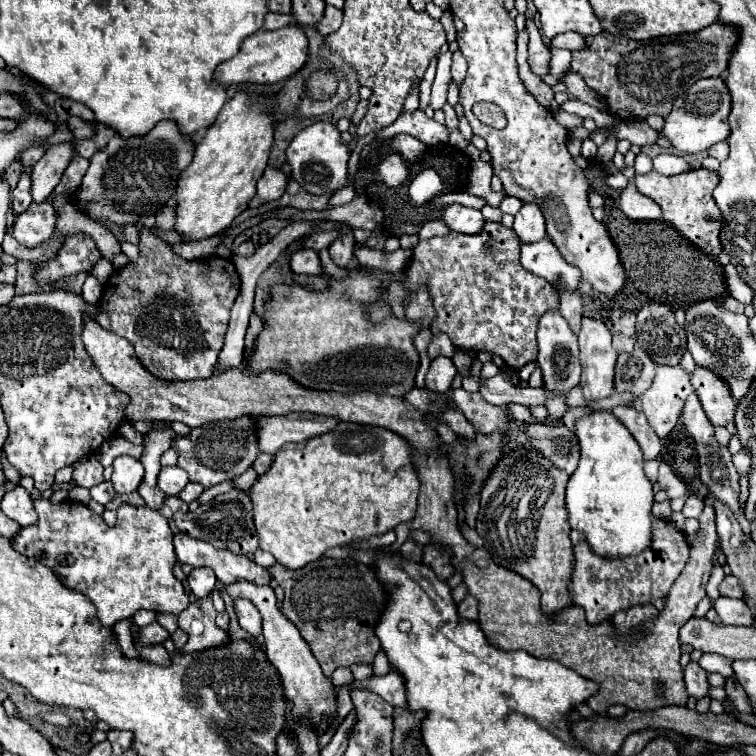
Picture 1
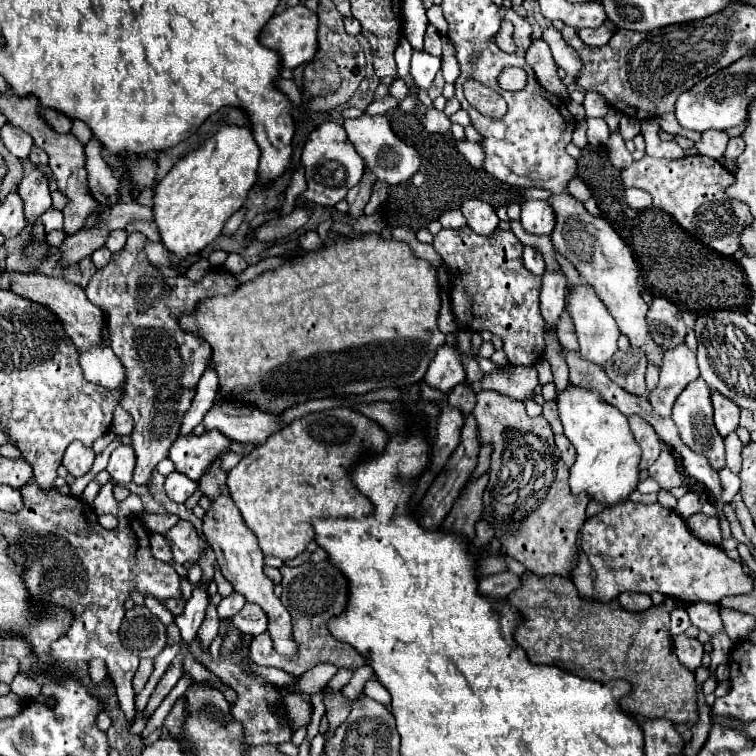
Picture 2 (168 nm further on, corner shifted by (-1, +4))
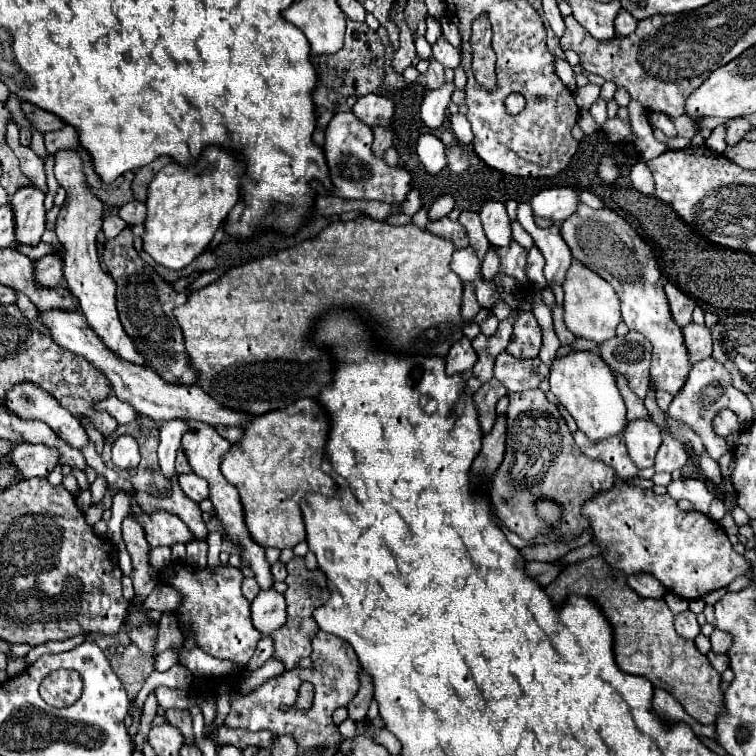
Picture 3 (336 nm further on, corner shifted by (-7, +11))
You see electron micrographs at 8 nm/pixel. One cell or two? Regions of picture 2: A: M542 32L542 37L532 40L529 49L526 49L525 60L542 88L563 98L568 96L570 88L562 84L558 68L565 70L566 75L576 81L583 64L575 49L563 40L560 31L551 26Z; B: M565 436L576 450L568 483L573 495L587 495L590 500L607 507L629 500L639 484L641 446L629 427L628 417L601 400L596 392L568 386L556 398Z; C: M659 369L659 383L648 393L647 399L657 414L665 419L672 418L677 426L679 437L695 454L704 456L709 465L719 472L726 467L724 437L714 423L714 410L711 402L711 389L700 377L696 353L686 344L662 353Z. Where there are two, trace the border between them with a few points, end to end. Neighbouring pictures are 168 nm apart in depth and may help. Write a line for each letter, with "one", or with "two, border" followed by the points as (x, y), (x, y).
A: two, border (542, 36), (550, 52), (558, 67)
B: one
C: two, border (700, 377), (693, 379), (676, 398), (672, 405), (671, 417)

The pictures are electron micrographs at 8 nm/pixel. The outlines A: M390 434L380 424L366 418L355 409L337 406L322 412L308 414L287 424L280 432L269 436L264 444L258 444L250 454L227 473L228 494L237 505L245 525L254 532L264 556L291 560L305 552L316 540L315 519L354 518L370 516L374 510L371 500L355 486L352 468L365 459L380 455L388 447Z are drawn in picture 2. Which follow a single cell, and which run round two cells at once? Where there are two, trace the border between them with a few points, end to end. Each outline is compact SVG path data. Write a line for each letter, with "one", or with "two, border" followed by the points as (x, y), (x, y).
A: one

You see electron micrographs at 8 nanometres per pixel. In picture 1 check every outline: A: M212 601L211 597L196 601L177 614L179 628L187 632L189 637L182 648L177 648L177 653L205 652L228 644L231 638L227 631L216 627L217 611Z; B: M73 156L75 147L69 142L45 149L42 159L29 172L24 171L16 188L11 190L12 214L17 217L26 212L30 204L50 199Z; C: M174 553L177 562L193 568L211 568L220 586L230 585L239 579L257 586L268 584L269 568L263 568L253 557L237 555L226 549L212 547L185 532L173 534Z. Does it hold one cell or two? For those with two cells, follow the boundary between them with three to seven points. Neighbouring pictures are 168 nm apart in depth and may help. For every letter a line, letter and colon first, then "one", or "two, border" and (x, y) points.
A: one
B: two, border (29, 172), (28, 175), (31, 181), (29, 194), (33, 202)
C: one

